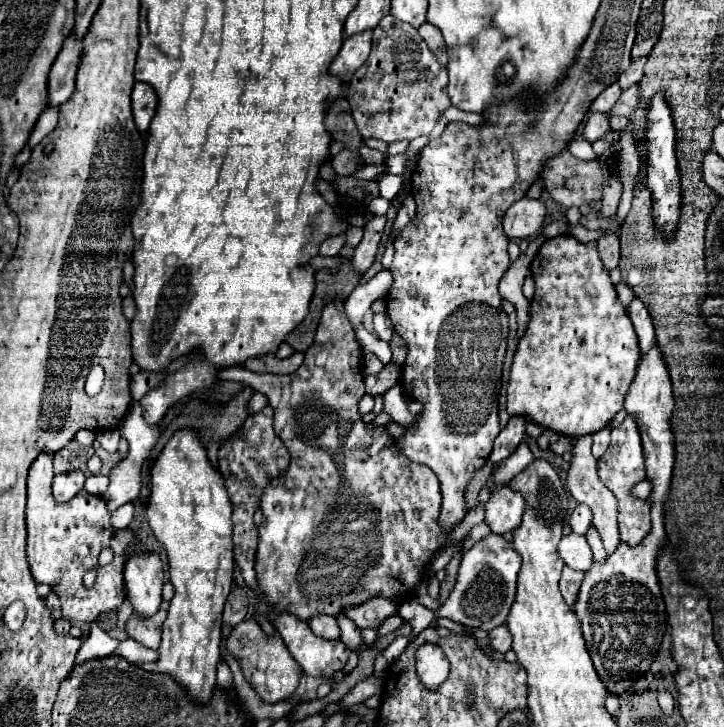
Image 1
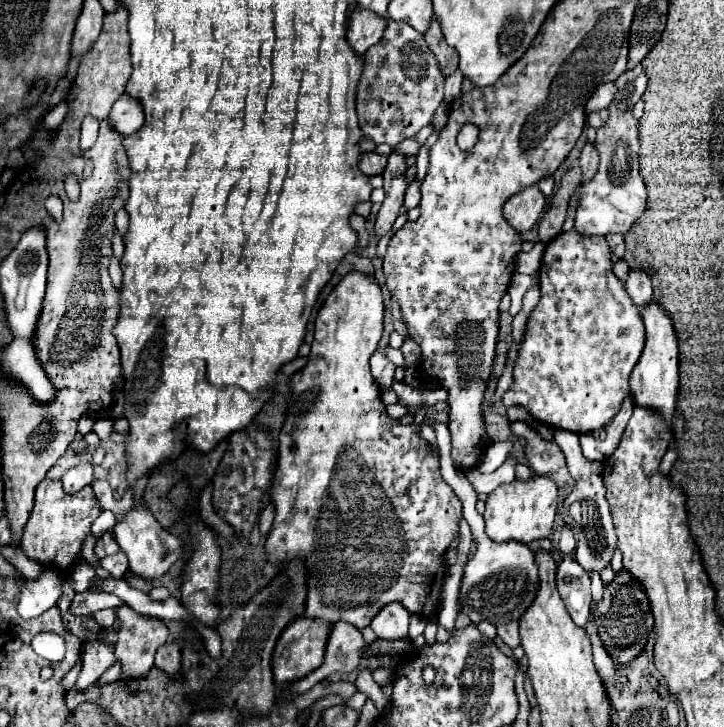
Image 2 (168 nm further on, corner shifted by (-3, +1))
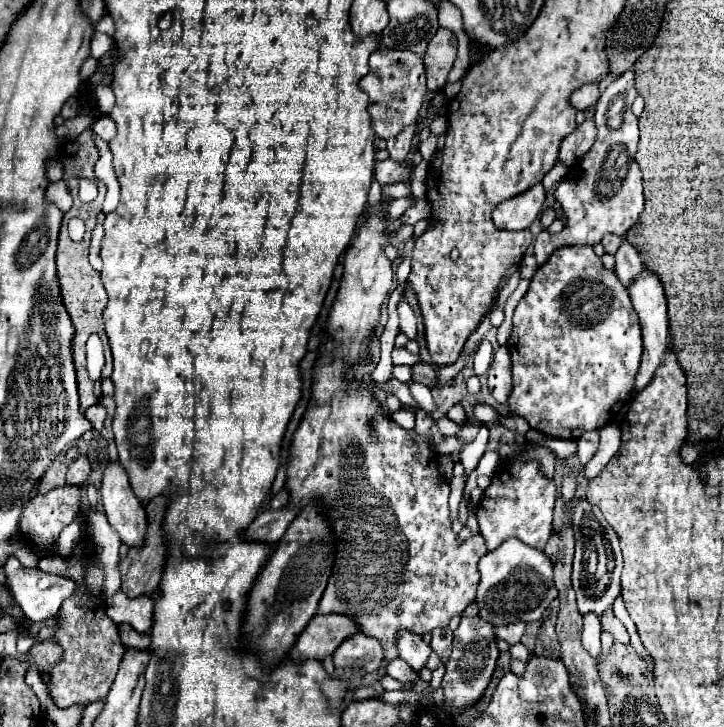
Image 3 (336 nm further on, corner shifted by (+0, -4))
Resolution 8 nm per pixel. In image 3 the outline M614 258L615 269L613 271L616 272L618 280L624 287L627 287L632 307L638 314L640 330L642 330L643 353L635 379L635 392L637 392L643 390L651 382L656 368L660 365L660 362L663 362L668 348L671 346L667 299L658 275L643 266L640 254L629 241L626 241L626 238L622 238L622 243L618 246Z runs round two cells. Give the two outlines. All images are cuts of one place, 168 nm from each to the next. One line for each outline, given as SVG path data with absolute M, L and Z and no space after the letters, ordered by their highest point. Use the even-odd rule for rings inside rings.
M622 238L622 243L618 246L615 258L615 269L618 280L624 285L624 287L631 286L631 283L636 278L636 275L642 272L643 263L640 254L626 238Z
M643 266L642 272L636 275L631 286L627 287L632 307L638 314L640 330L642 330L643 353L641 355L640 368L635 379L635 392L643 390L651 382L656 368L663 362L671 346L669 331L669 317L665 291L658 275Z

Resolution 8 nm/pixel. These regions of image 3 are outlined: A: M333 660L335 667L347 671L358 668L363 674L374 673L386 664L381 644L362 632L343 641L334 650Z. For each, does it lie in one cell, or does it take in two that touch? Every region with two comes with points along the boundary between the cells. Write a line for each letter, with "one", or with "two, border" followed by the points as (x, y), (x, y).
A: one

